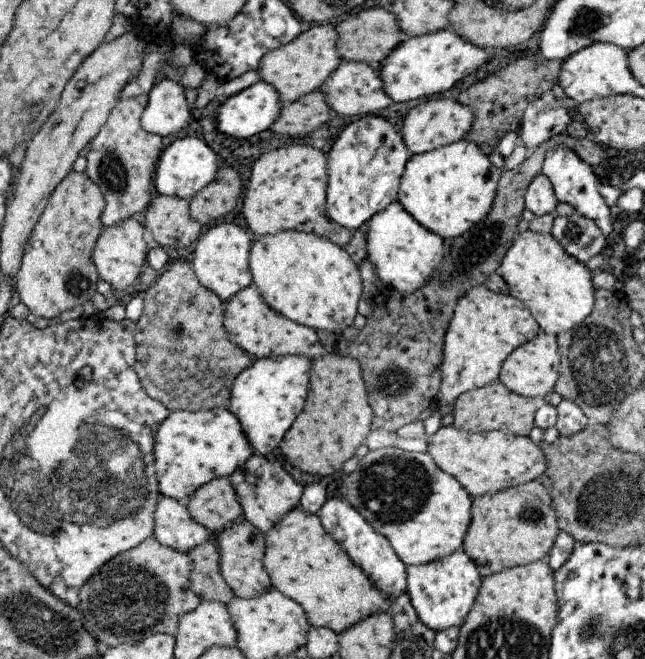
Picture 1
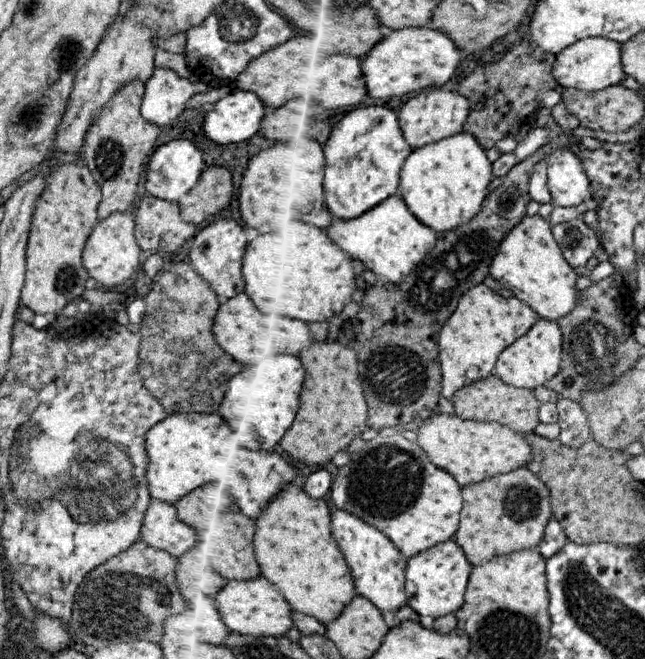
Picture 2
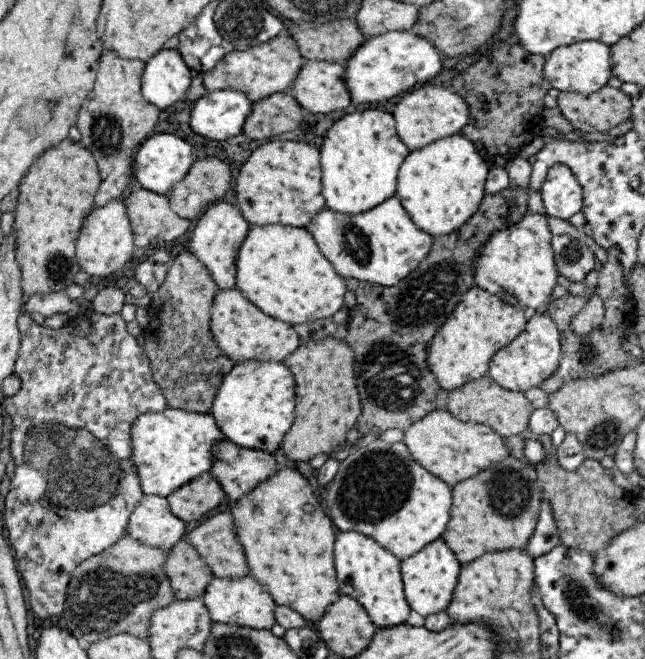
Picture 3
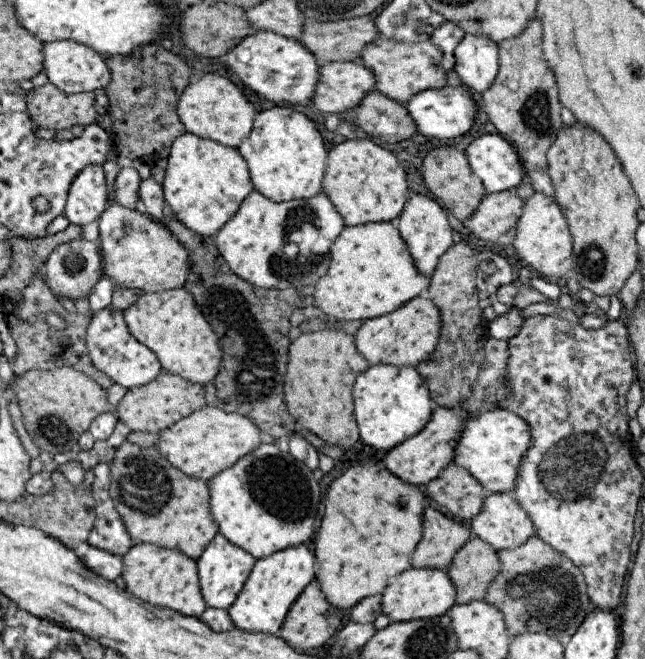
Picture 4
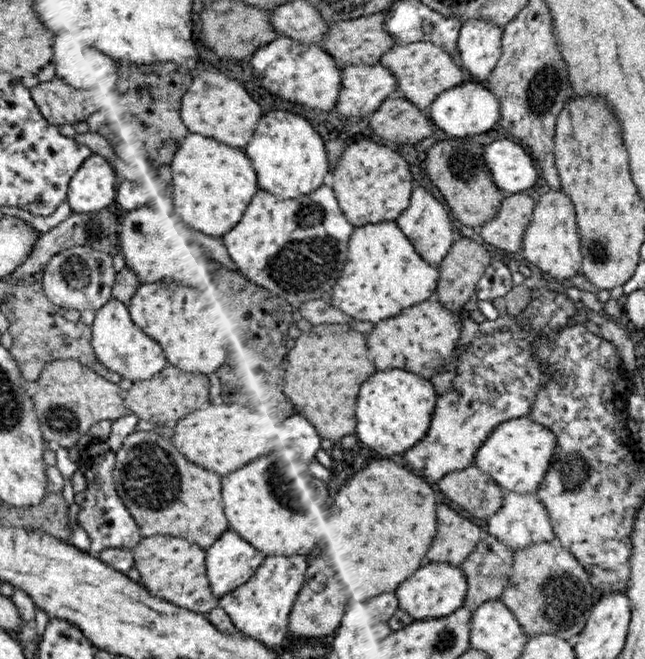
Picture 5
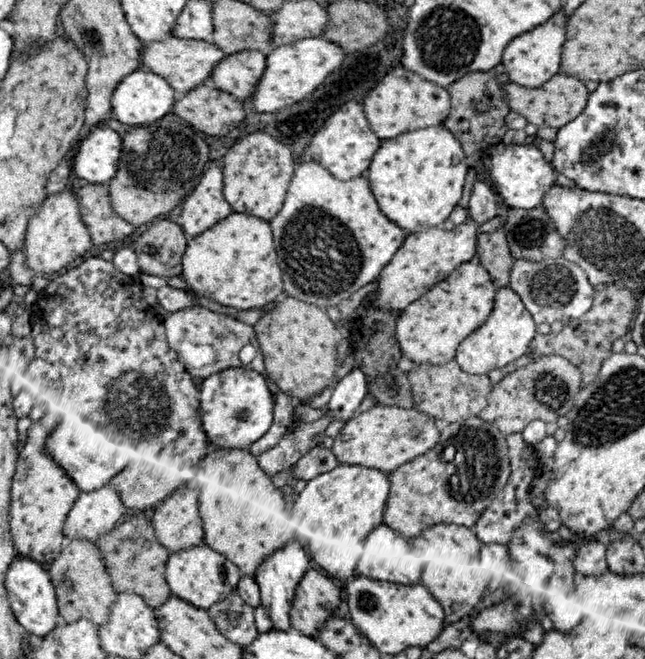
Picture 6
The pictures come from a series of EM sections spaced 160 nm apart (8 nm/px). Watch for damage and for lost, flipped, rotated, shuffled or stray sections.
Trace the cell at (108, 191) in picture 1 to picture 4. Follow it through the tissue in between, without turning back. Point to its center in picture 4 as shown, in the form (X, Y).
(524, 105)

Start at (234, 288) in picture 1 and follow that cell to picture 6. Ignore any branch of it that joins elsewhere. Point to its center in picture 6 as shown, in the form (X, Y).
(205, 206)

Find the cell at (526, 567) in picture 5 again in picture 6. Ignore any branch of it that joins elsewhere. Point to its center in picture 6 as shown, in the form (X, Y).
(83, 592)

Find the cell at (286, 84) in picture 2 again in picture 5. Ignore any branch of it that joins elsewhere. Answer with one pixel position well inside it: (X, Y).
(424, 71)

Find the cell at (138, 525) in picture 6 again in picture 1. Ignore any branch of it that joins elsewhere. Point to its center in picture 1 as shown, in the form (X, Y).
(206, 582)

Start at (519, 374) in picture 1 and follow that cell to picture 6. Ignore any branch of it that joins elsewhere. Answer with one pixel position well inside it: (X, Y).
(502, 339)

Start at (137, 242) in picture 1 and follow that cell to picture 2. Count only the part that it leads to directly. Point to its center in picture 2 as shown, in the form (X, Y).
(110, 256)

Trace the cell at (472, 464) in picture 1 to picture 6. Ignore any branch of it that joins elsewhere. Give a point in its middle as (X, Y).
(382, 438)

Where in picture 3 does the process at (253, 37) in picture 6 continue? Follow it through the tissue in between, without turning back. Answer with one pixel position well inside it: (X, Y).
(334, 42)

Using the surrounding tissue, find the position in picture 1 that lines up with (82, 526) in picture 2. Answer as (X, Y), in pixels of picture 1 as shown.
(83, 521)

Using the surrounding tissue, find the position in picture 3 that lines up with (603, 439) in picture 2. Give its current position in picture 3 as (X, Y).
(602, 444)

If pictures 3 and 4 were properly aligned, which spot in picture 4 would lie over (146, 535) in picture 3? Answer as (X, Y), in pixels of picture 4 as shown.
(498, 535)

